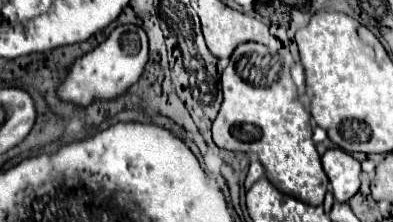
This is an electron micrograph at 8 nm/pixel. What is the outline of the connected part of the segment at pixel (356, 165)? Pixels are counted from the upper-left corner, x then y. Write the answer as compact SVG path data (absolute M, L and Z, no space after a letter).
M332 147L322 155L324 171L332 183L334 199L346 203L360 189L360 161L350 153Z

